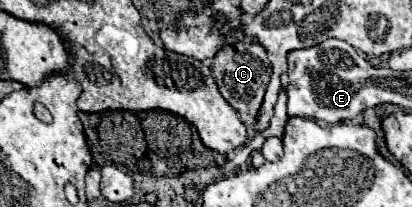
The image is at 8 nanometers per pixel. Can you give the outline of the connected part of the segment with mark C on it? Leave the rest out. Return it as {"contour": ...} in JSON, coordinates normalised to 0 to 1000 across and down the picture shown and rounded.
{"contour":[[[580,198],[570,217],[551,217],[541,237],[527,246],[522,285],[517,285],[517,362],[522,391],[532,411],[536,459],[590,556],[609,556],[624,565],[633,498],[638,498],[638,459],[648,430],[648,401],[658,382],[658,304],[648,285],[648,246],[633,208],[609,208],[609,198]]]}

